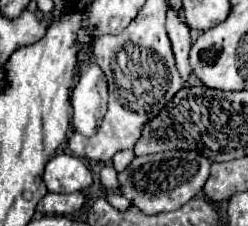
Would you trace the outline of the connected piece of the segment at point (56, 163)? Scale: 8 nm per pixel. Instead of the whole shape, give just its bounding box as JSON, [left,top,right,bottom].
[43,154,93,194]

